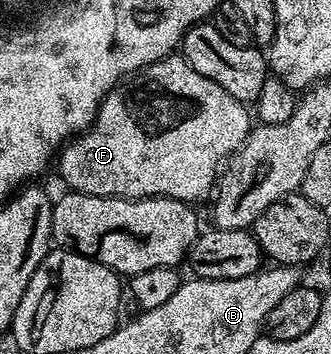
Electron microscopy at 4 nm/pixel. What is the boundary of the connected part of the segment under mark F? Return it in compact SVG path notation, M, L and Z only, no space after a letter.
M181 54L166 55L160 61L148 65L140 71L135 71L133 75L119 83L118 86L113 87L104 96L101 105L98 106L94 122L81 135L65 144L62 150L58 152L56 168L58 167L59 173L62 174L63 181L70 183L66 185L85 195L103 195L115 199L179 199L181 203L193 204L194 199L202 199L206 194L207 198L211 194L220 164L229 160L230 156L242 146L247 135L250 134L252 115L251 112L249 115L246 111L249 111L247 104L242 103L236 97L232 97L232 93L224 93L224 89L220 89L220 85L216 85L216 81L208 81L208 77L200 77L200 73L196 73L196 69L192 69L192 65L188 65L188 61L182 58Z

